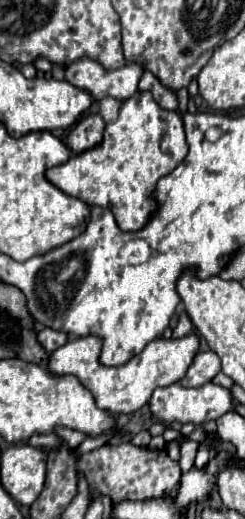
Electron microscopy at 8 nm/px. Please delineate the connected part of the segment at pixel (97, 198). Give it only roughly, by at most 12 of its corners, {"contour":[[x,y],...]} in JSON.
{"contour":[[138,92],[104,140],[46,178],[136,232],[188,144]]}

